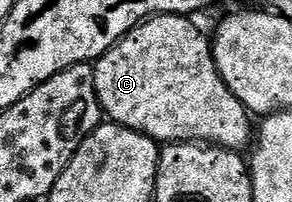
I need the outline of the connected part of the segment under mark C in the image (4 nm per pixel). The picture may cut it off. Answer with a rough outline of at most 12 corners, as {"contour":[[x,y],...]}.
{"contour":[[151,16],[103,52],[113,123],[155,142],[242,150],[251,113],[211,41]]}

